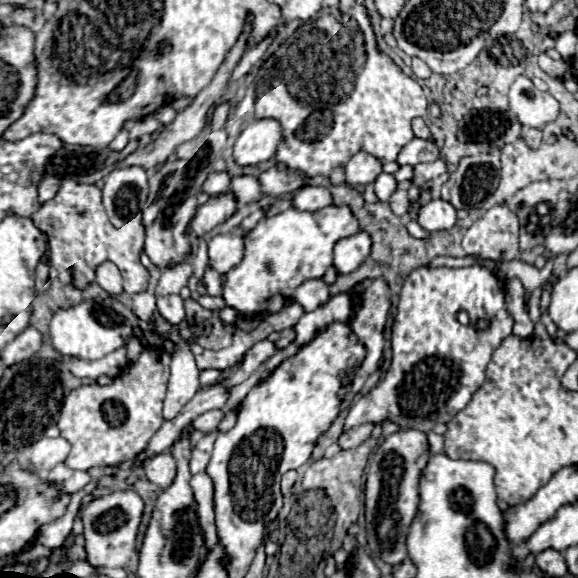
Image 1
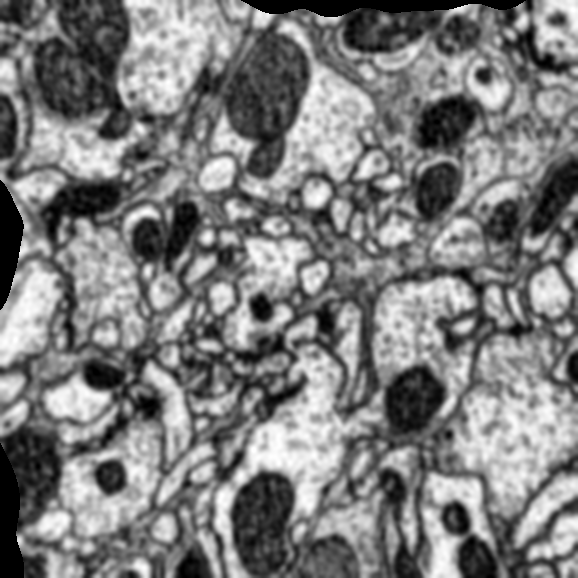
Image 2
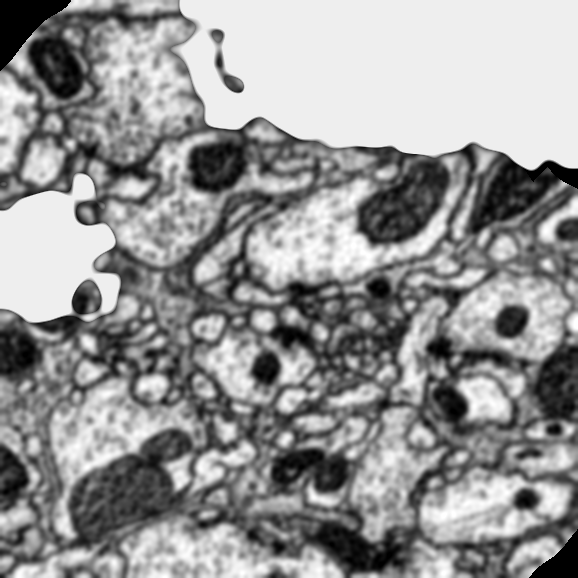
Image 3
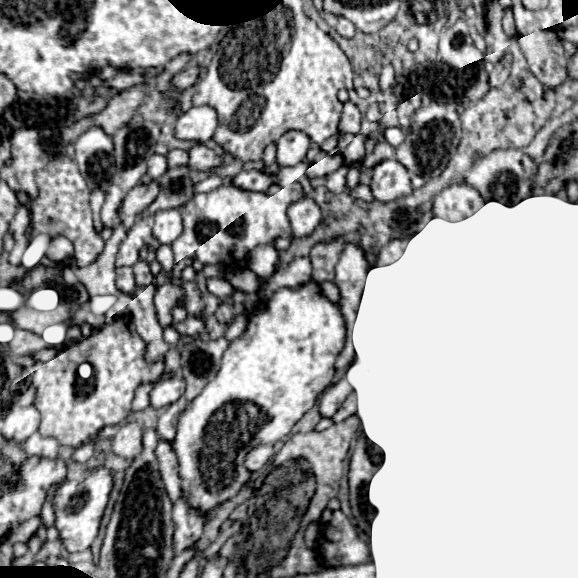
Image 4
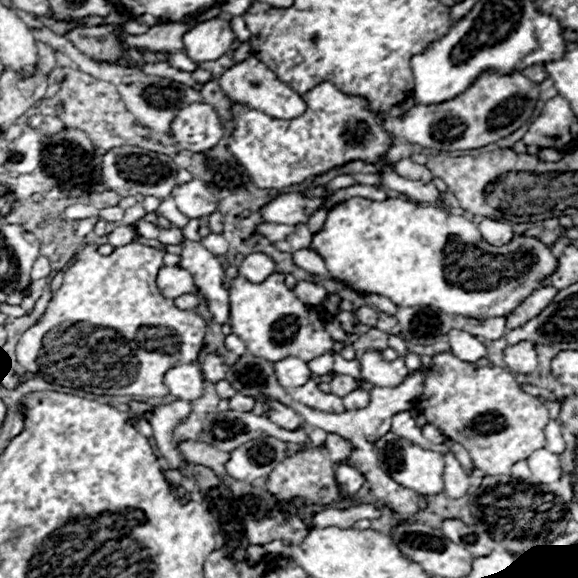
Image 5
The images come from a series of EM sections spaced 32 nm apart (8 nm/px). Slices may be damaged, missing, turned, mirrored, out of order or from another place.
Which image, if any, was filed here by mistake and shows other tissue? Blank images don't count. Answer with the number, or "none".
none

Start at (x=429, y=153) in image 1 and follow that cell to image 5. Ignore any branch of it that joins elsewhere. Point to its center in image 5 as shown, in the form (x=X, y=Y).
(x=119, y=235)

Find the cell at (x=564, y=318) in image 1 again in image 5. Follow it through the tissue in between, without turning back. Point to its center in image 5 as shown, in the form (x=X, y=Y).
(x=206, y=39)

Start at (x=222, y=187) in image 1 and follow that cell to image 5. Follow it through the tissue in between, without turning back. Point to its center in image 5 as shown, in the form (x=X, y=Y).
(x=239, y=402)

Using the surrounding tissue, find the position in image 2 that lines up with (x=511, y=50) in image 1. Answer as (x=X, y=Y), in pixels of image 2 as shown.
(x=465, y=34)

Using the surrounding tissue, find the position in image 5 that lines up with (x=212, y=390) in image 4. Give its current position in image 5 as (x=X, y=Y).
(x=445, y=302)

